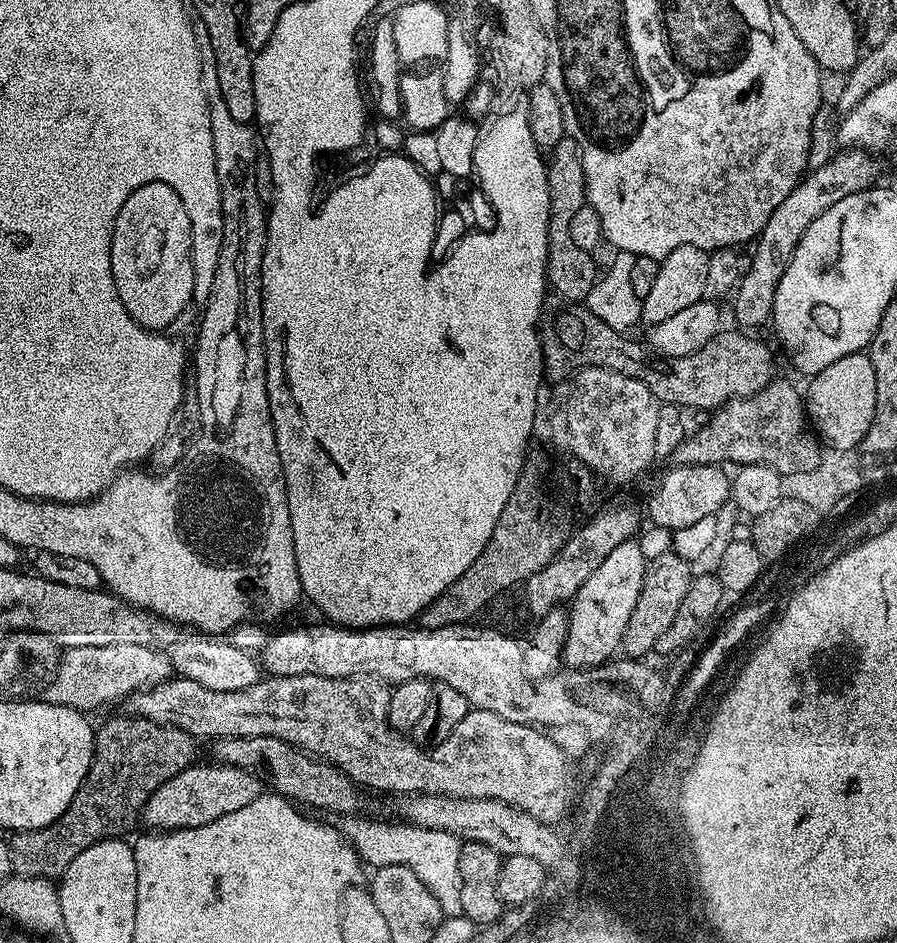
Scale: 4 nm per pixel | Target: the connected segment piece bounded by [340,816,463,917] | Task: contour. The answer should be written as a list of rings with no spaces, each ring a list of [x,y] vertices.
[[[345,817],[340,829],[365,865],[370,864],[373,869],[390,865],[409,866],[410,870],[421,878],[422,884],[438,899],[441,915],[463,915],[458,885],[458,855],[461,853],[462,842],[458,836],[448,831],[430,830],[404,822],[388,824],[362,817]]]

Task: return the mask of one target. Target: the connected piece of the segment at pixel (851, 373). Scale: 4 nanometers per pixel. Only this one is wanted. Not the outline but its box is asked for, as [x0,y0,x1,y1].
[804,352,877,450]

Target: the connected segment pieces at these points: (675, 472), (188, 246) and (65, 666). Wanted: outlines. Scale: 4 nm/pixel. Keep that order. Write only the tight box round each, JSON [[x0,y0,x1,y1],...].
[[648,464,730,530],[110,182,194,320],[42,646,173,714]]

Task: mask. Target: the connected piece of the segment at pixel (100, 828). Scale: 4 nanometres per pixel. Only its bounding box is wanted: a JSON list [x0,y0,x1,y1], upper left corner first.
[8,714,197,880]

